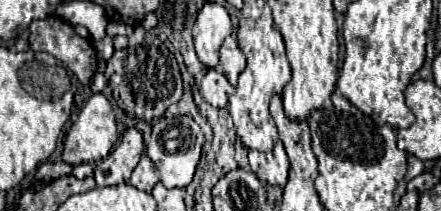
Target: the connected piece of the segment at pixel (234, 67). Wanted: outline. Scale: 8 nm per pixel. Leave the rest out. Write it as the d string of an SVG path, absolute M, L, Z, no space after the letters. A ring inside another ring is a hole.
M226 37L226 41L220 47L220 69L222 69L222 73L226 73L232 87L236 85L236 79L244 71L244 67L246 67L246 57L240 51L236 39Z

